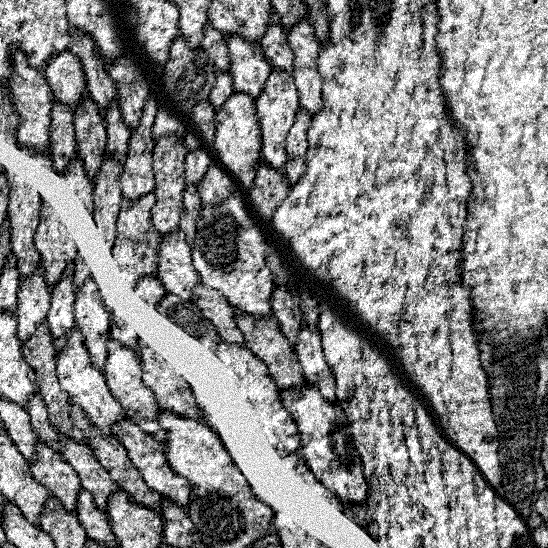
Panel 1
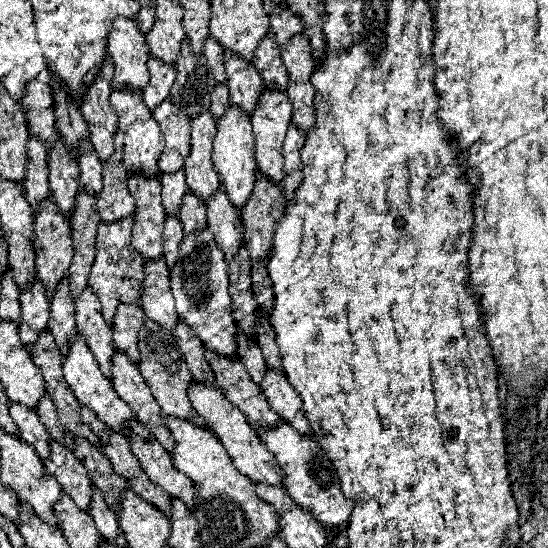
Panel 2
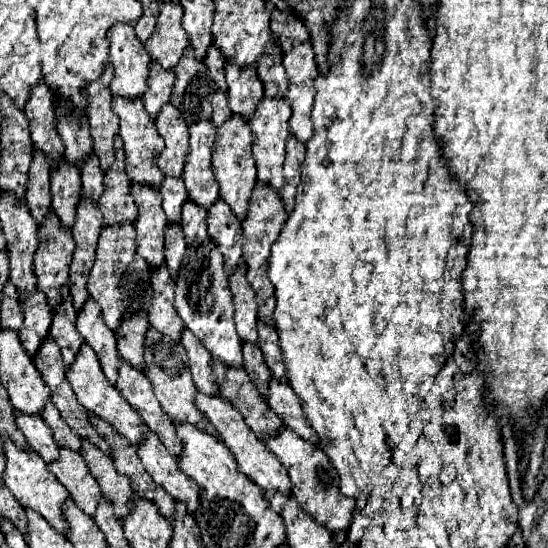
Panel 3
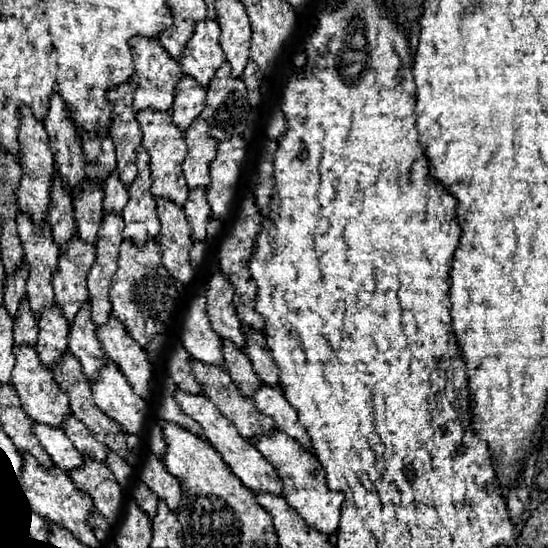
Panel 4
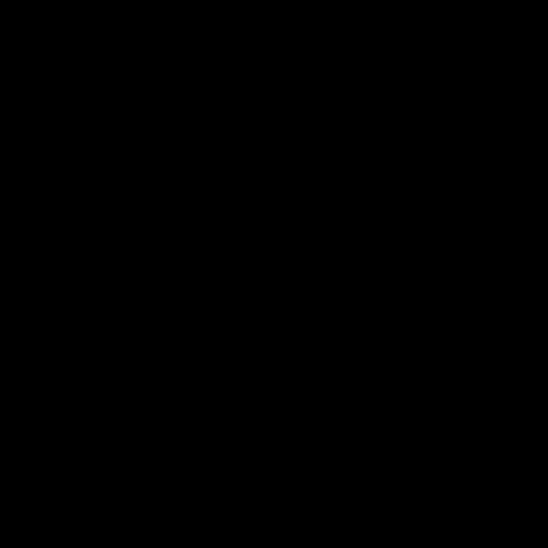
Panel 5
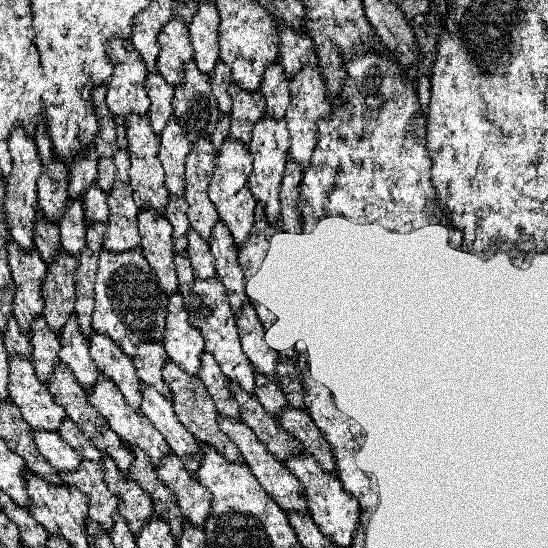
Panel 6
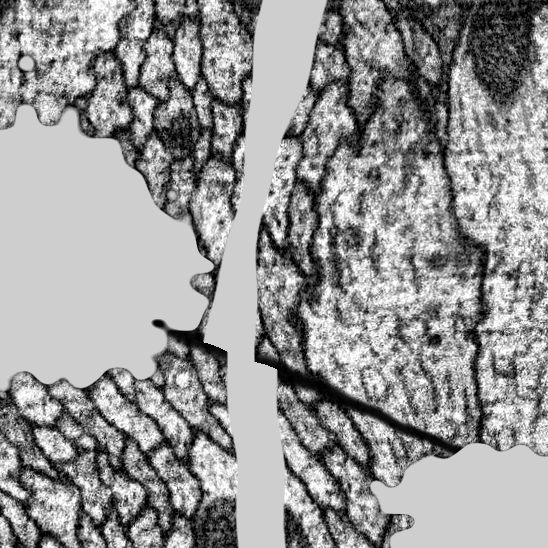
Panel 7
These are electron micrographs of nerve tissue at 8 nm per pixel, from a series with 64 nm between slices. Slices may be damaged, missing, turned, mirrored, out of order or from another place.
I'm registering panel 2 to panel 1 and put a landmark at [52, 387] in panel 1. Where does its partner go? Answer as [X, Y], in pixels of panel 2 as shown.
[56, 382]

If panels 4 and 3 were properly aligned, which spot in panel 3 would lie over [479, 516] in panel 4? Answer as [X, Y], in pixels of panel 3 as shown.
[489, 519]

